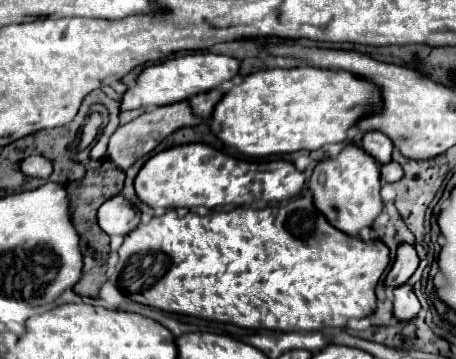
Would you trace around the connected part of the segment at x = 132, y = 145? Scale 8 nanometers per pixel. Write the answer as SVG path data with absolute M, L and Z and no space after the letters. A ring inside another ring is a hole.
M180 101L180 103L172 103L172 105L164 105L164 107L156 107L156 109L150 109L146 113L142 113L140 117L136 117L134 121L126 123L126 125L120 125L116 129L116 133L110 137L110 143L108 143L108 151L106 151L106 157L110 161L114 161L120 169L128 169L136 159L140 159L142 155L146 155L148 151L152 151L164 137L168 137L170 133L174 133L176 129L182 129L182 127L194 127L198 123L202 123L204 119L194 115L192 107L188 105L188 101Z

